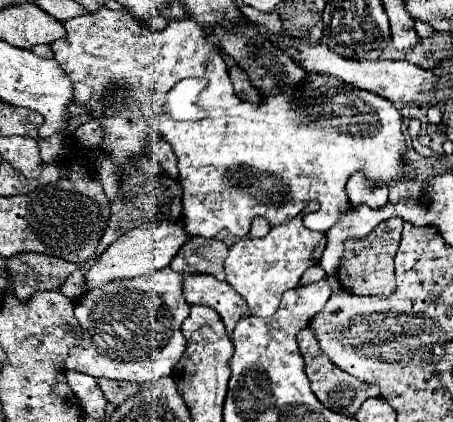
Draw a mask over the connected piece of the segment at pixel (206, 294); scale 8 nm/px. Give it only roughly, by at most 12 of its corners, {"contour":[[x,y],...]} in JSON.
{"contour":[[196,273],[182,275],[190,305],[216,309],[232,335],[246,301],[230,283]]}

